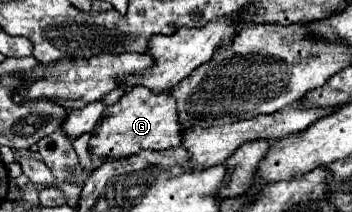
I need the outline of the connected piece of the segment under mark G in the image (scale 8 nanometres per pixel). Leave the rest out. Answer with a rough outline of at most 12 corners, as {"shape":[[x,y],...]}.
{"shape":[[128,90],[88,150],[122,160],[182,144],[170,92]]}

